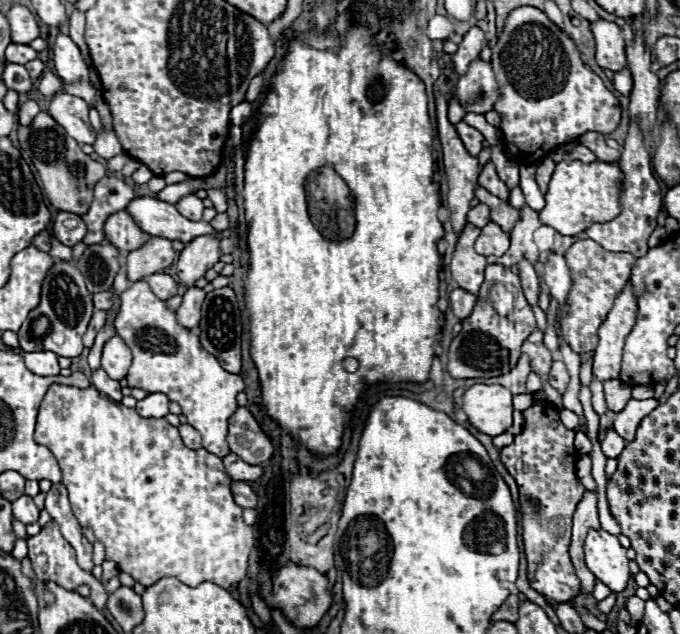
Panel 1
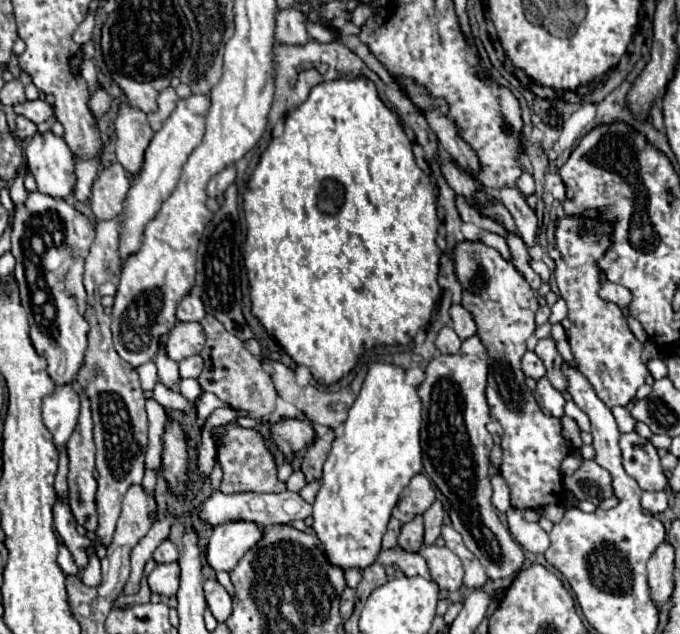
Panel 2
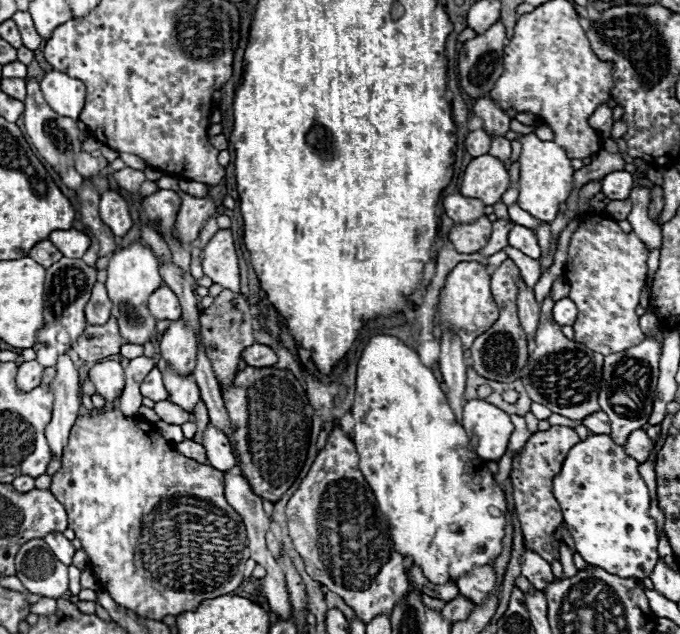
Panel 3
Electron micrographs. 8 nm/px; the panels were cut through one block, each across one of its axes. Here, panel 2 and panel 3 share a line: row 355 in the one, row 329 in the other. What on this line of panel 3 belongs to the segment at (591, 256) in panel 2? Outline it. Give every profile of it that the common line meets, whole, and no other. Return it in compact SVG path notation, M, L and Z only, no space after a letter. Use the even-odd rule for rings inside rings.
M588 214L572 234L568 246L566 278L570 282L570 300L578 308L574 328L574 340L588 346L602 356L624 352L646 340L646 334L638 326L636 308L646 280L648 250L634 232L624 232L614 220Z

